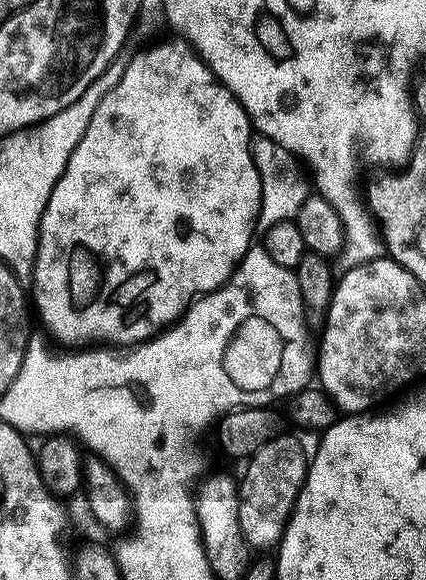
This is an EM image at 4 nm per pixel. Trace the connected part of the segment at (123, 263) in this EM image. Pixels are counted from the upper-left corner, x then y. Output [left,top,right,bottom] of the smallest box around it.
[33,41,259,348]

